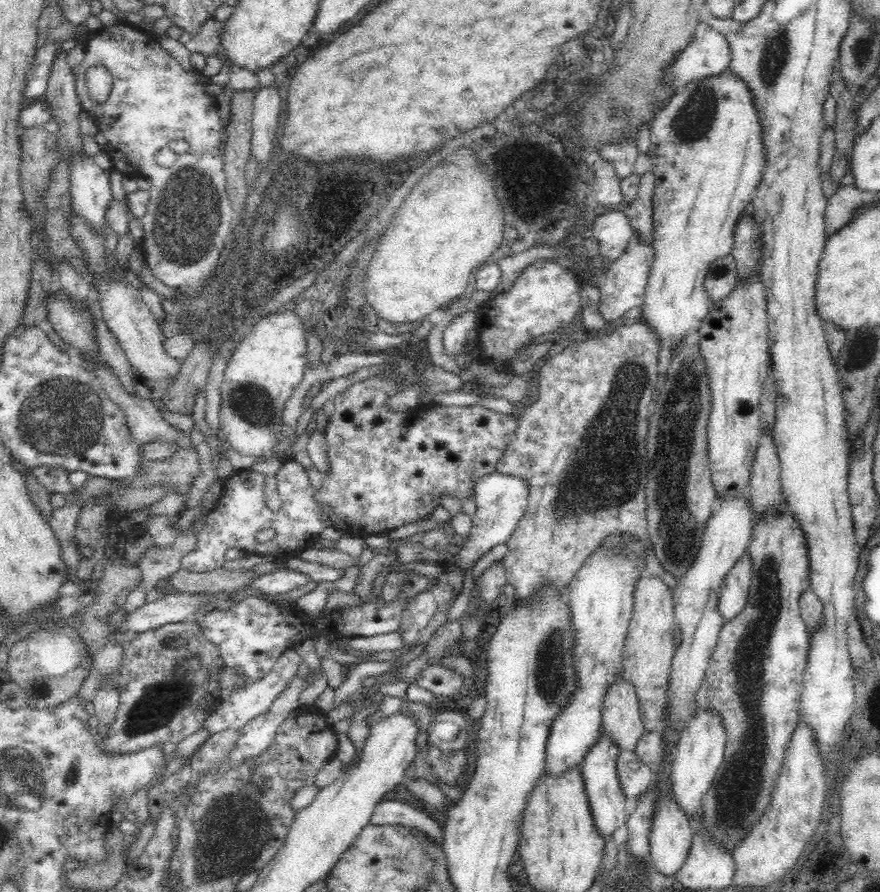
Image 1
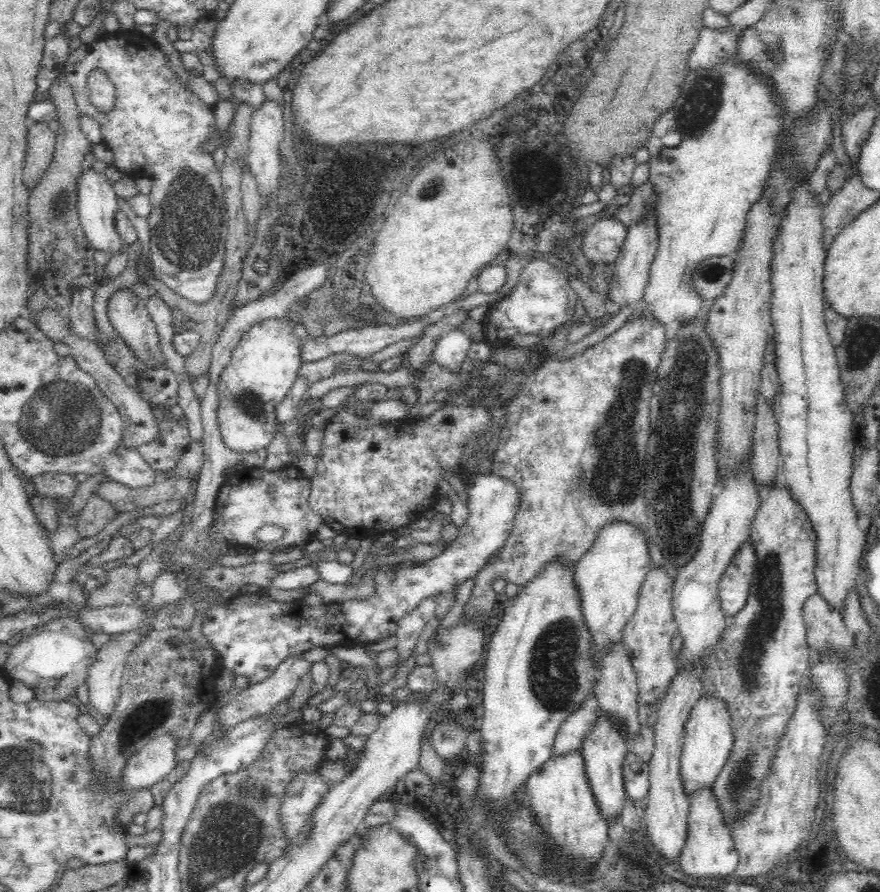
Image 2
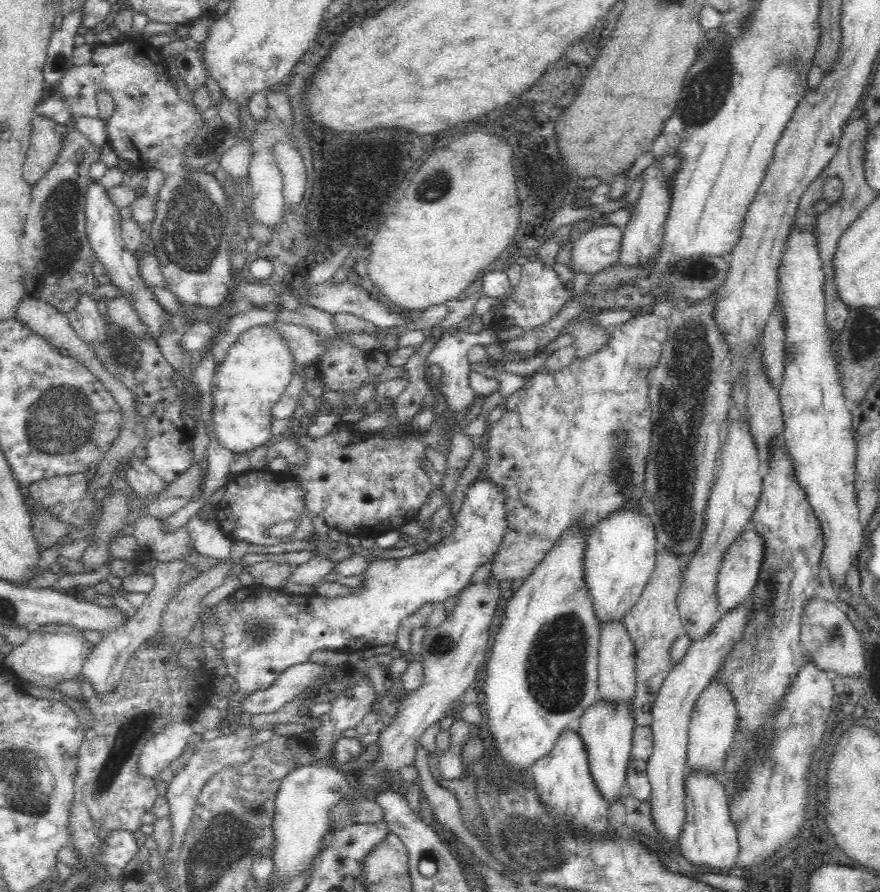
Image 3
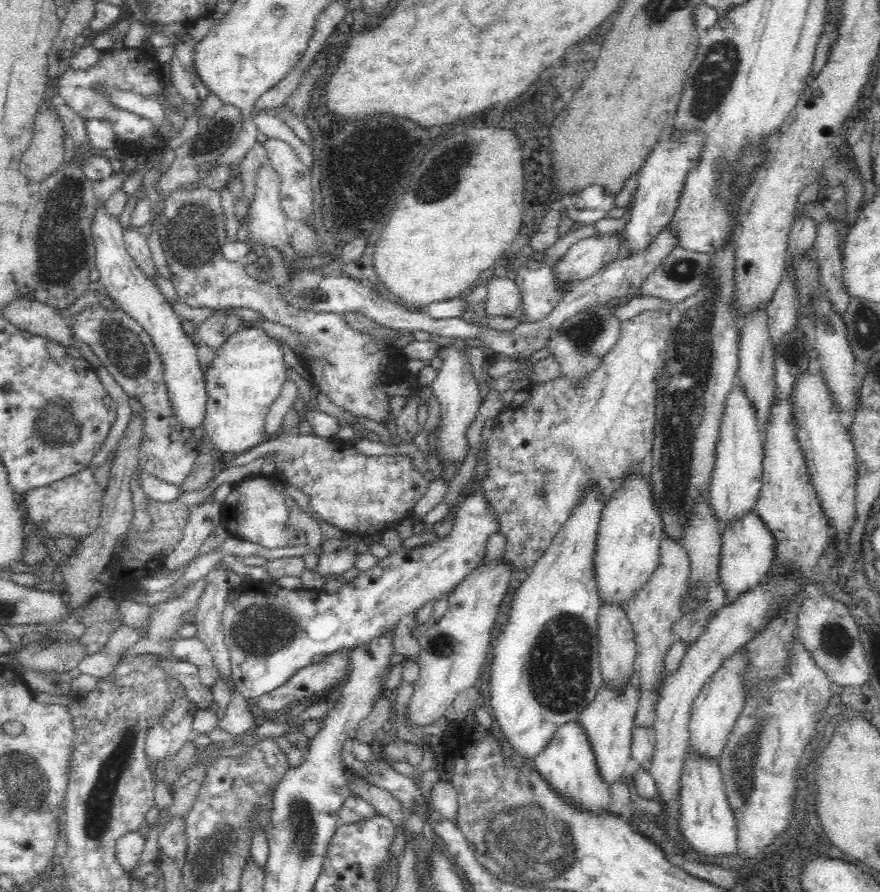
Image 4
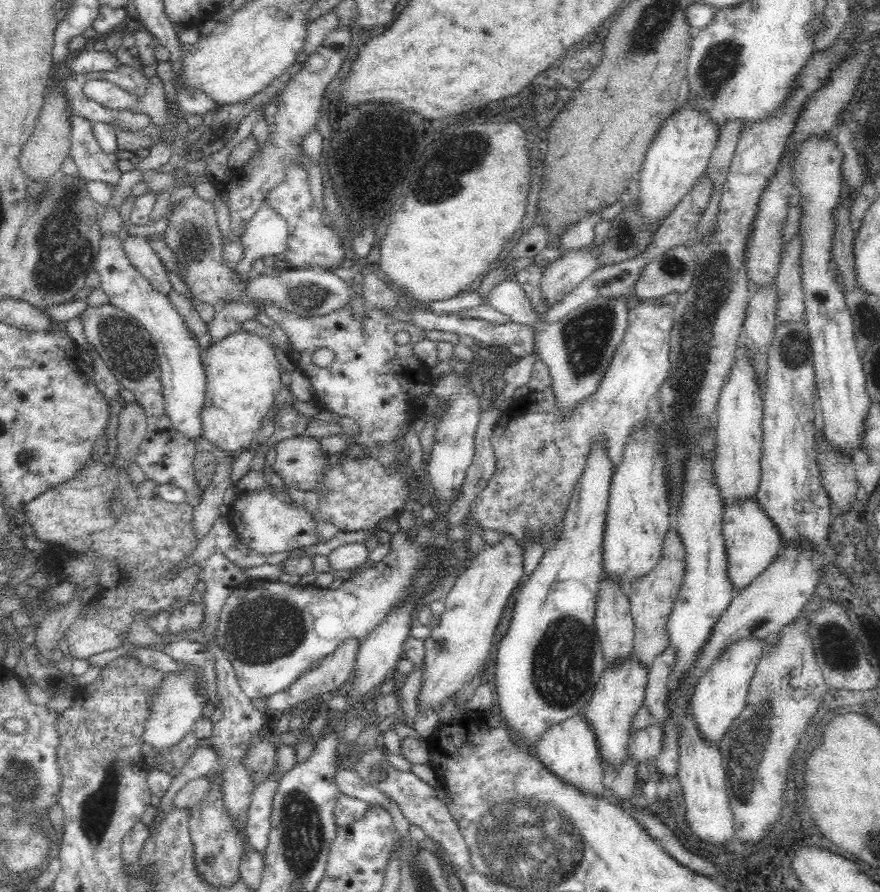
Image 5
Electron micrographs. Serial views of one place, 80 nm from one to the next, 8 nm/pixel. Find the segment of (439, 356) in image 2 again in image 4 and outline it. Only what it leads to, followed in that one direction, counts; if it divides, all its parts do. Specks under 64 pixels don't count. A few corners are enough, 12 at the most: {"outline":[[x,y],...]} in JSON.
{"outline":[[467,340],[437,348],[428,383],[441,406],[436,456],[464,462],[482,397]]}

